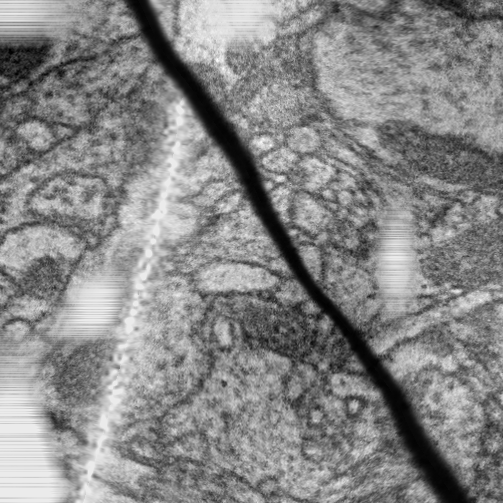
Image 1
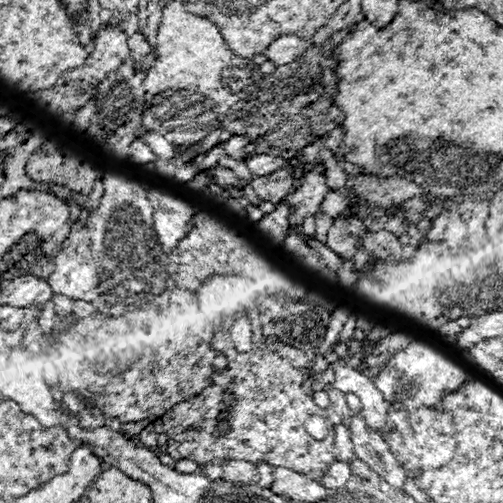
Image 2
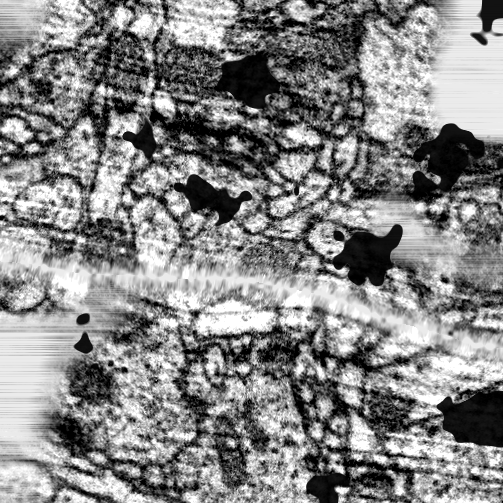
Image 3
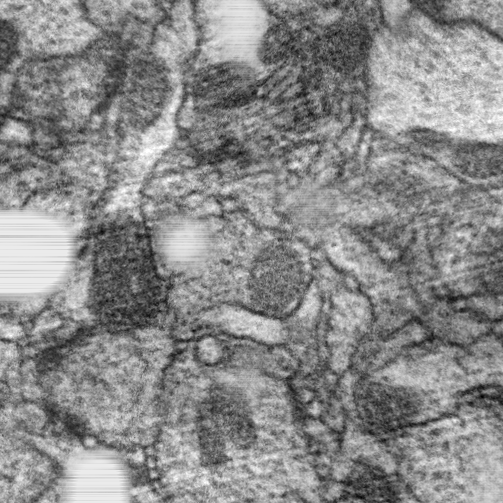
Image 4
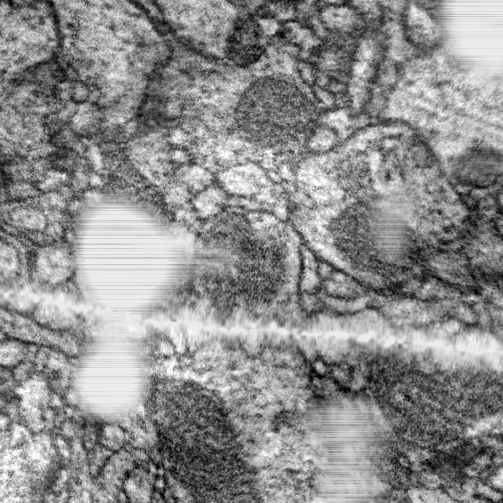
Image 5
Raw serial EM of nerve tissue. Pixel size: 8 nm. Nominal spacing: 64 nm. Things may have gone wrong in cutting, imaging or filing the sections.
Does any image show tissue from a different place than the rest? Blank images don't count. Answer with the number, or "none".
none

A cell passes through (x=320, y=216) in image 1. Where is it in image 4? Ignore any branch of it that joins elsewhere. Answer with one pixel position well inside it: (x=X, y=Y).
(x=346, y=249)

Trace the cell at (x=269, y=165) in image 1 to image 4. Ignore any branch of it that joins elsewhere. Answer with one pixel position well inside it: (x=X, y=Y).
(x=300, y=159)

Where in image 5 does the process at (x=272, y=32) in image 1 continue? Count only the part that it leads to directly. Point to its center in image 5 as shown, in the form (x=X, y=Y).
(x=340, y=19)

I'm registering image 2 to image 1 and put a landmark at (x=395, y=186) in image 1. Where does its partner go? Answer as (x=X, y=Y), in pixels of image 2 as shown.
(x=378, y=204)

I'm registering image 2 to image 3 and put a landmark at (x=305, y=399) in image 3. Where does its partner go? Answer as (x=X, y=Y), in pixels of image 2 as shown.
(x=325, y=371)

